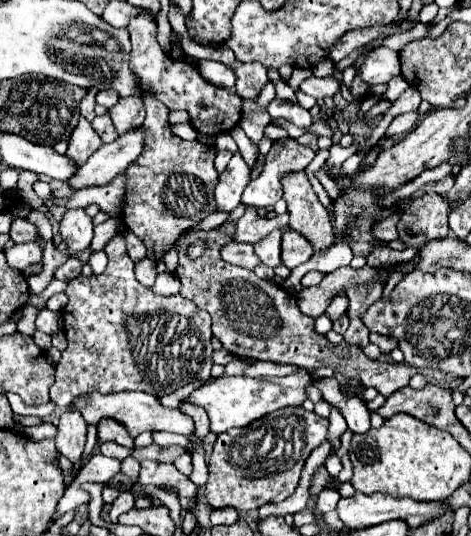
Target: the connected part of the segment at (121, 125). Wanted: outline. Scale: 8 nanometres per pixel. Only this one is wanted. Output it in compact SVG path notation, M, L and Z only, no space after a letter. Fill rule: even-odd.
M129 96L129 98L121 98L111 110L111 120L113 126L117 130L117 134L125 134L133 128L141 128L143 120L145 120L145 106L143 106L143 98L139 96Z

